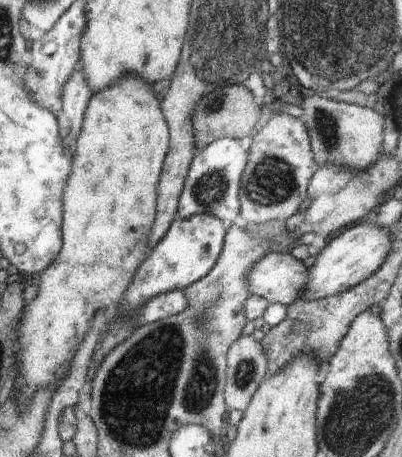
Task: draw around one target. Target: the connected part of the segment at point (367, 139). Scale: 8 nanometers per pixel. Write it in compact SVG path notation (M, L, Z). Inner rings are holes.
M325 94L309 96L300 101L300 104L301 108L303 108L303 112L305 112L303 122L307 127L314 159L318 166L327 163L339 163L340 165L349 167L353 171L360 171L365 170L383 153L383 123L385 116L381 116L373 109L367 107L350 105L343 101L334 100L331 95Z

